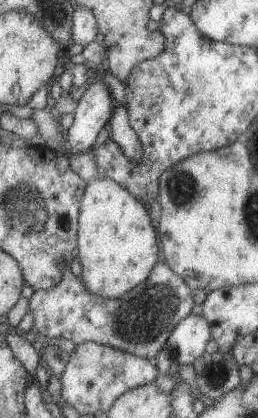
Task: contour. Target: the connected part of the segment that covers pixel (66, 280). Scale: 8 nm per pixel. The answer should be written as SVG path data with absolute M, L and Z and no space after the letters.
M158 261L144 282L117 299L102 298L88 292L83 280L77 278L70 267L63 268L62 272L62 280L54 288L35 290L29 299L33 330L43 340L62 337L72 340L76 346L94 341L154 362L172 330L194 308L191 288L165 262Z

